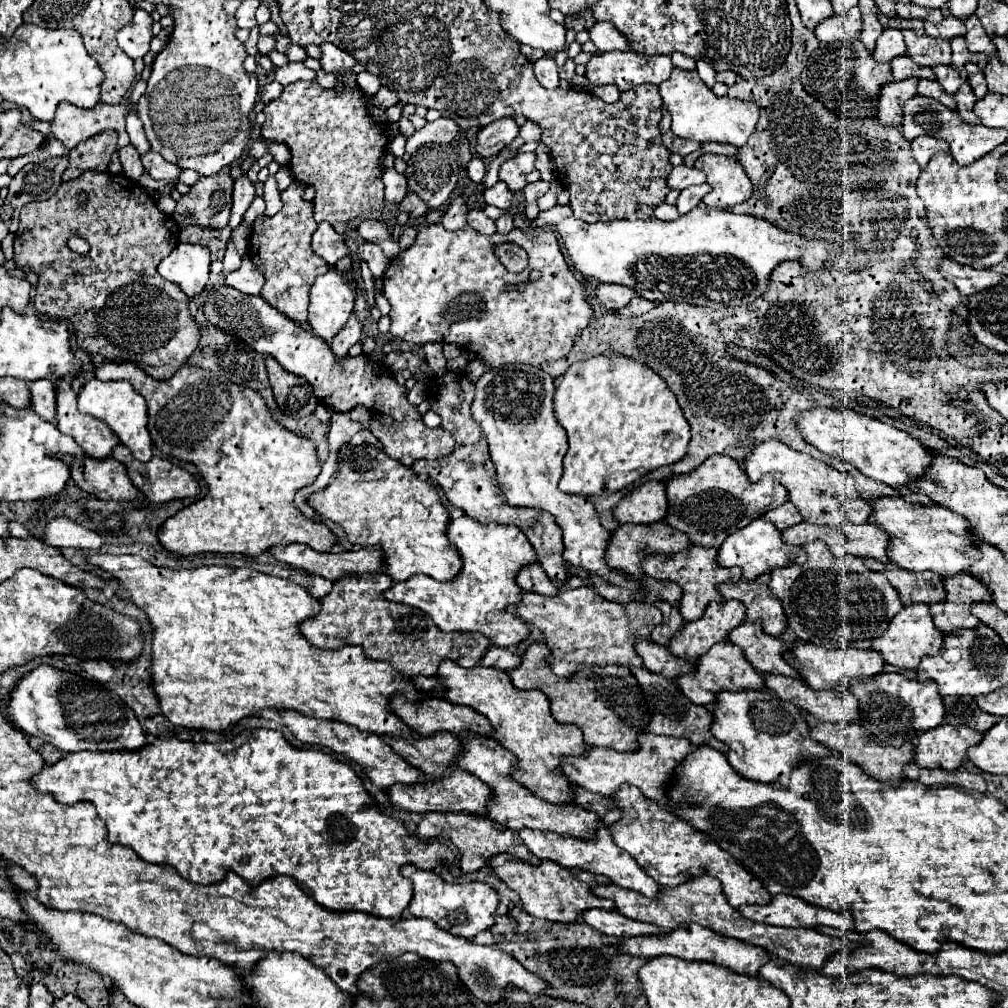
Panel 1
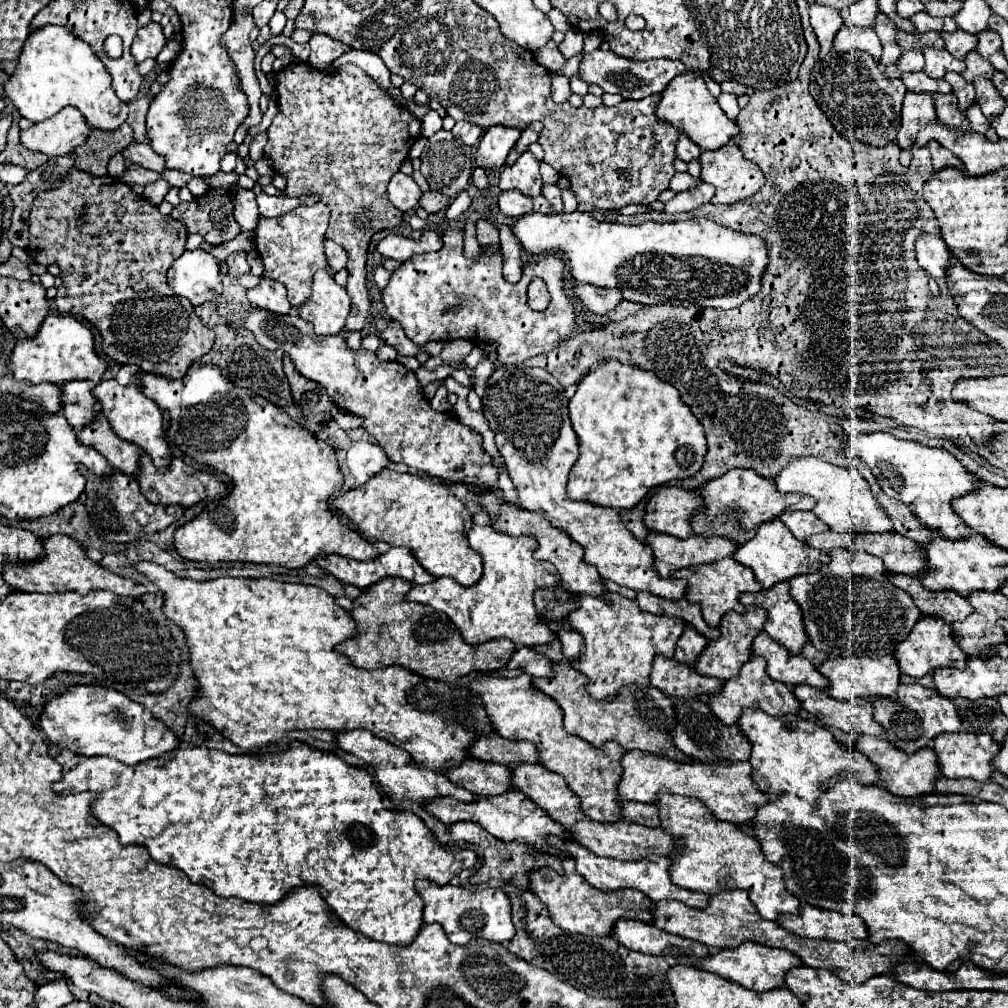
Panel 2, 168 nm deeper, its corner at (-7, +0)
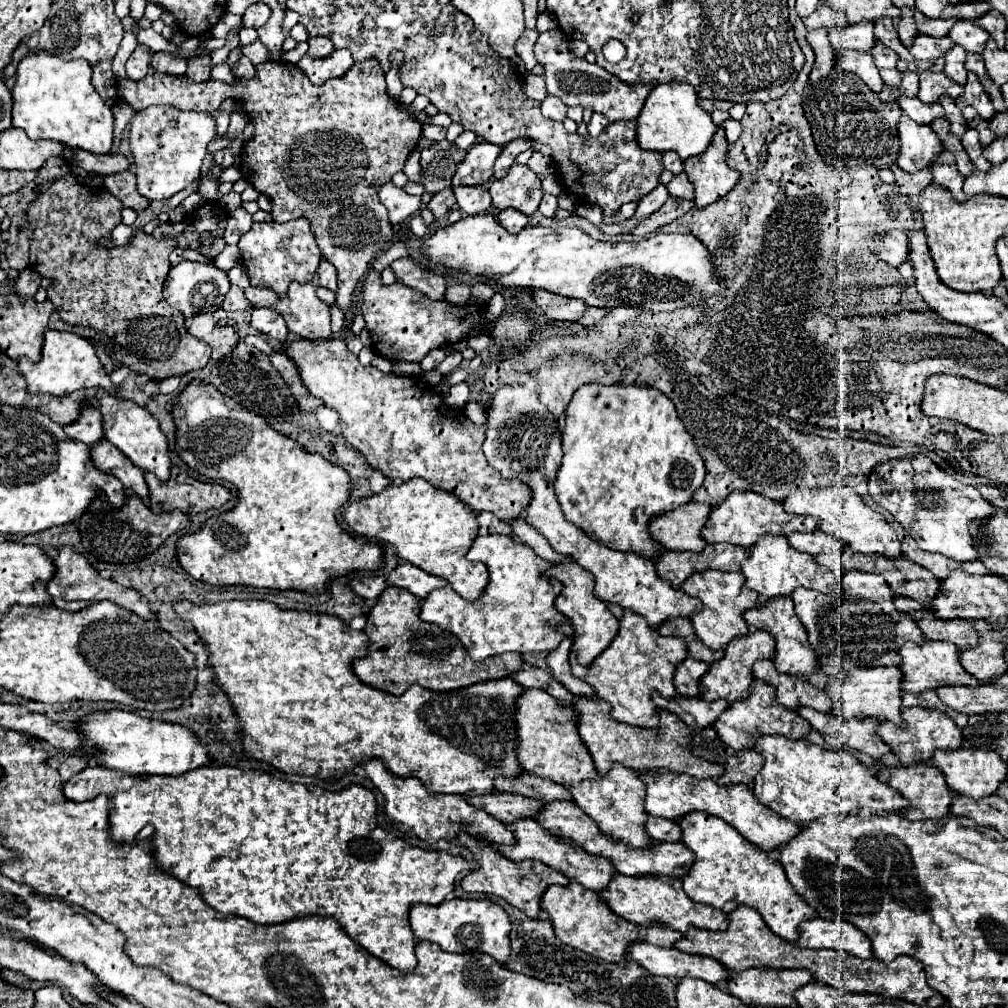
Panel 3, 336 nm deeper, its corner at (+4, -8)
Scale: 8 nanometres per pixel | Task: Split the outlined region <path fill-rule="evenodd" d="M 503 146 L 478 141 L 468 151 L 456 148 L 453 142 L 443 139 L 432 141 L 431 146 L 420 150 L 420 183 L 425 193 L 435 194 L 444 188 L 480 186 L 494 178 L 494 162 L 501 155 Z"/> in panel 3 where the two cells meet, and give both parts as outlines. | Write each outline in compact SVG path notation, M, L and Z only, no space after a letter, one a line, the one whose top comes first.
M446 139L432 141L431 146L420 150L420 183L425 193L435 194L452 187L453 174L465 155L465 150Z
M478 141L466 151L452 178L452 187L480 186L494 178L494 162L501 155L503 146Z

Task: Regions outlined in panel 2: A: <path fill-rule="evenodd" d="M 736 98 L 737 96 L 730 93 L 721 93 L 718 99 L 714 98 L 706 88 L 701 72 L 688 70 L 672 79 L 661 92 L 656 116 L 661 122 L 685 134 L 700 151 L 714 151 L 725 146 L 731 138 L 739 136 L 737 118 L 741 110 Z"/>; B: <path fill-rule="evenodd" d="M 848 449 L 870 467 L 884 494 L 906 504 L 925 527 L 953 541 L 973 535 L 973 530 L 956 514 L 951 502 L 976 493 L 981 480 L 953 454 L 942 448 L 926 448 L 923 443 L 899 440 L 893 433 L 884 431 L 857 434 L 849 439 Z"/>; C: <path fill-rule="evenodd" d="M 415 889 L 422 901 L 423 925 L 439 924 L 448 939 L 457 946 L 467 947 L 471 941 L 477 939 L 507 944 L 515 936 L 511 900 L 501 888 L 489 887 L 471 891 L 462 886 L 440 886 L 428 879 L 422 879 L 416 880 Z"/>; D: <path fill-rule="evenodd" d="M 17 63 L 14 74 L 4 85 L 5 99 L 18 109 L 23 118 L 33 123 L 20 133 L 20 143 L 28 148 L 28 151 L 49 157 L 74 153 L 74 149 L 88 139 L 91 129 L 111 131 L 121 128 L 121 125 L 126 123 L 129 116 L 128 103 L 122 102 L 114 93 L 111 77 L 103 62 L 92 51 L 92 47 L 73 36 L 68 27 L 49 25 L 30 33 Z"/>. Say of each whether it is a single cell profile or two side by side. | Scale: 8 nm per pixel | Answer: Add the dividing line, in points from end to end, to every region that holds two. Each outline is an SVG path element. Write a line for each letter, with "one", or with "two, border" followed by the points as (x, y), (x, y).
A: two, border (717, 99), (718, 105), (724, 114), (736, 122)
B: one
C: one
D: two, border (33, 124), (50, 117), (62, 107), (71, 105), (80, 112), (84, 122), (90, 129)

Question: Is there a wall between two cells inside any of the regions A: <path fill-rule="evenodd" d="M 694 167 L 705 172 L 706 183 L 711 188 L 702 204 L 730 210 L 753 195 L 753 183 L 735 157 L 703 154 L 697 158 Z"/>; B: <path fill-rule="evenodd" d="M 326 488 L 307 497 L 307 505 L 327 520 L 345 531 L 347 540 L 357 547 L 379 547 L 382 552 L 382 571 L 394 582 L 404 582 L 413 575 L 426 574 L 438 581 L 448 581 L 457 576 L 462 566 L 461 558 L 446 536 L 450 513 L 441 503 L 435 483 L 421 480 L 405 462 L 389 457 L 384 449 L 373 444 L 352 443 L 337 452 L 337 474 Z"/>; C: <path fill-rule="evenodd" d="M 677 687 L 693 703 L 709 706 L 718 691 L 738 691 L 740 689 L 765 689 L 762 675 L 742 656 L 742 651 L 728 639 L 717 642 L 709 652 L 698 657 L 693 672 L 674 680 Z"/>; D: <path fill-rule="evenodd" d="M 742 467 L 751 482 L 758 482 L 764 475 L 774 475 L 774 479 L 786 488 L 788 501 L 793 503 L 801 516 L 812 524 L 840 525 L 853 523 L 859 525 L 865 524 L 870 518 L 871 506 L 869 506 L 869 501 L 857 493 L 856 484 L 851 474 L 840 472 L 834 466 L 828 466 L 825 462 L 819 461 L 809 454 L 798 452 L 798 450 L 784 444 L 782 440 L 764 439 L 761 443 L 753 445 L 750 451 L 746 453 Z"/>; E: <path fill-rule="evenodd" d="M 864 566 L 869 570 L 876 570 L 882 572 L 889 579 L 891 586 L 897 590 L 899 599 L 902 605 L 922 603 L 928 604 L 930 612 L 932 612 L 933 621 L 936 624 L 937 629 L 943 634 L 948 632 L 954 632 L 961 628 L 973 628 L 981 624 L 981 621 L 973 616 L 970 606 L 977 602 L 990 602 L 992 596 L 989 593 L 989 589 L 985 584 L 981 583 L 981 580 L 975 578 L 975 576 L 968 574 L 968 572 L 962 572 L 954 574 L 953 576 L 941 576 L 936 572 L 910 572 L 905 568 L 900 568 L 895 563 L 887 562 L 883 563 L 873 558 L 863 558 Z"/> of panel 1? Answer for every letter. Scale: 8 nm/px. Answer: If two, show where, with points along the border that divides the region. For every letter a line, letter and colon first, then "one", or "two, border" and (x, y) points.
A: one
B: one
C: one
D: one
E: two, border (944, 577), (943, 587), (945, 596), (940, 601), (928, 605)

